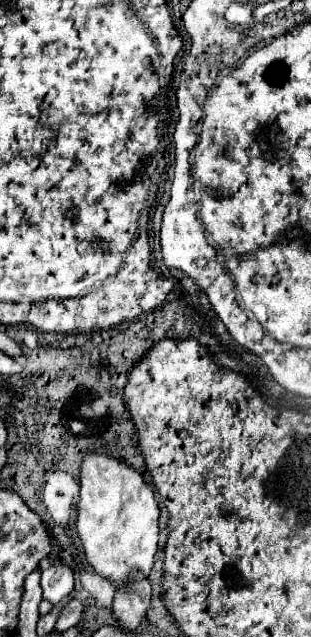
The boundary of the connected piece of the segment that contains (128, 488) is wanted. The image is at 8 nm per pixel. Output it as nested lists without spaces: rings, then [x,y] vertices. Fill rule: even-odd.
[[[85,453],[79,473],[79,483],[81,491],[77,503],[77,533],[83,541],[87,561],[93,565],[93,569],[101,577],[111,579],[115,587],[127,581],[127,573],[131,573],[131,569],[149,573],[153,567],[153,557],[157,553],[157,541],[159,541],[159,505],[153,497],[151,487],[145,483],[143,475],[117,457],[109,457],[103,453]]]

